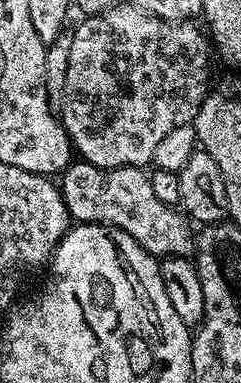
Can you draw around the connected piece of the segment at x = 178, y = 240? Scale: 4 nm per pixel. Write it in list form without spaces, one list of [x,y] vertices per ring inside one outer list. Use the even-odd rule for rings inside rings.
[[[76,161],[63,172],[58,186],[68,214],[77,224],[99,223],[122,229],[157,257],[188,257],[193,254],[194,231],[192,235],[189,220],[176,207],[158,201],[147,170],[138,167],[105,169],[95,167],[93,163]]]

